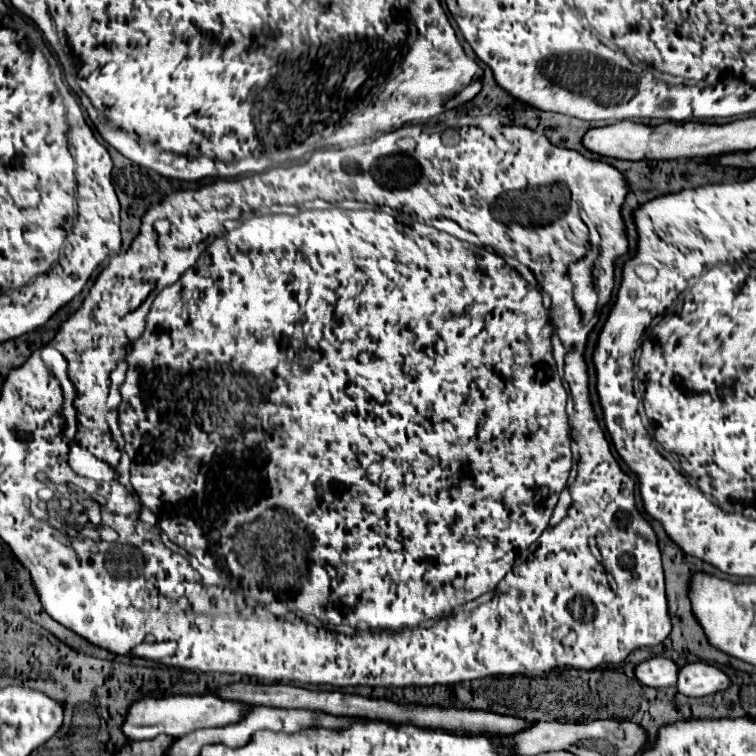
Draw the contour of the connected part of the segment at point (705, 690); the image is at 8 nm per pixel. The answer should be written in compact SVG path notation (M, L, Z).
M690 662L678 670L676 690L684 696L698 698L698 696L716 694L728 688L728 684L730 680L720 668L710 666L706 662Z

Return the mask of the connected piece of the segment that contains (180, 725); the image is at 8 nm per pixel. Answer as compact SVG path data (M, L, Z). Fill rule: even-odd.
M214 694L206 696L162 696L162 698L140 698L134 704L130 704L124 724L120 726L122 734L134 742L134 740L150 740L160 734L178 738L186 736L186 732L194 732L200 728L212 728L212 726L226 726L236 722L236 716L244 716L244 712L250 706L234 704L228 700L218 700Z

